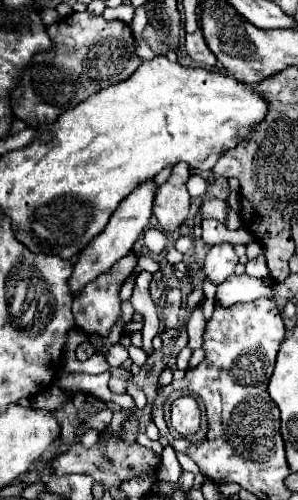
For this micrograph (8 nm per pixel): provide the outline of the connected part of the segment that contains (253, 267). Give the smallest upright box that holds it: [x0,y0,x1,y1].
[247,253,269,277]

